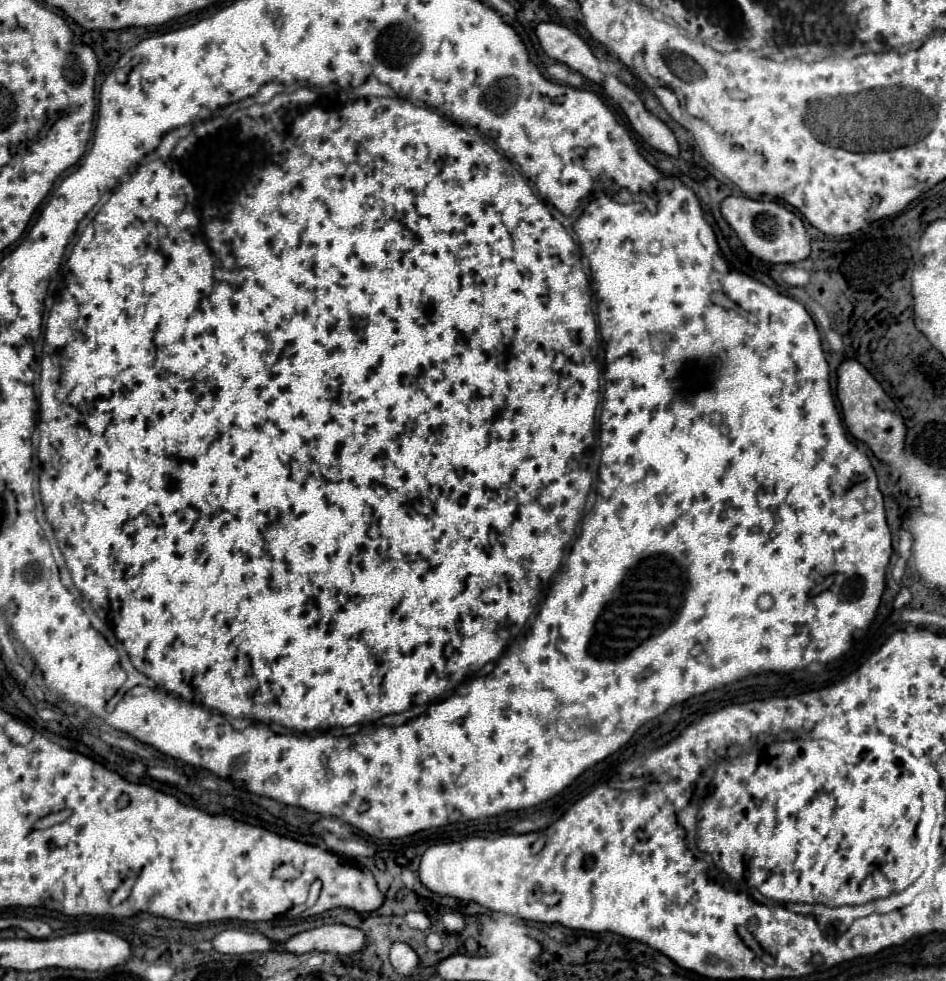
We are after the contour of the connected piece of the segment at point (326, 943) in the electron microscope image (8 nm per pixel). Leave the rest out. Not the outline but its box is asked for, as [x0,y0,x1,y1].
[278,924,366,954]

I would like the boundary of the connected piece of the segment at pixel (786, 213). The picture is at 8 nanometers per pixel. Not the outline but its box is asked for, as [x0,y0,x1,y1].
[722,196,810,264]

